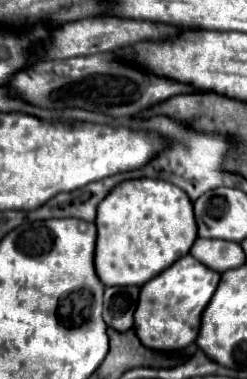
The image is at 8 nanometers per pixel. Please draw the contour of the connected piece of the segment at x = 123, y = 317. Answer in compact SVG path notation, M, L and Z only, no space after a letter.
M108 286L104 290L104 322L108 326L112 326L118 332L126 332L132 328L132 324L134 324L132 314L134 314L136 304L138 304L138 290L140 290L138 286L118 286L118 288Z

